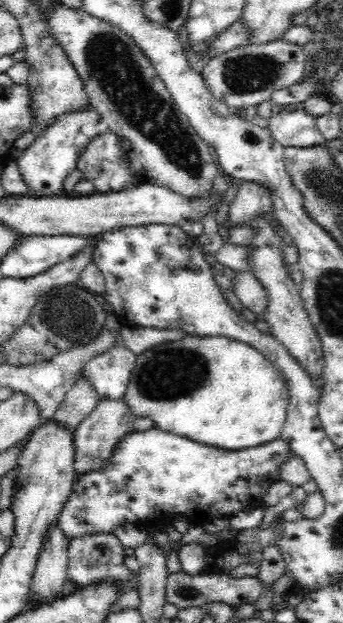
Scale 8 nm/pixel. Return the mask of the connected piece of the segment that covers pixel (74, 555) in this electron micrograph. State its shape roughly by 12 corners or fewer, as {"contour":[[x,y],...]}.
{"contour":[[114,533],[76,536],[68,579],[76,589],[101,581],[138,587]]}

